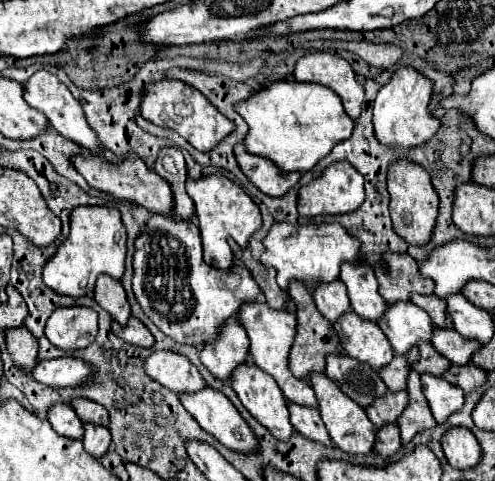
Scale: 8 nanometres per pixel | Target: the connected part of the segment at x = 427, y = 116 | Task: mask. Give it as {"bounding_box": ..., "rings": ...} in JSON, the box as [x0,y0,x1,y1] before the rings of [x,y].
{"bounding_box":[373,66,441,146],"rings":[[[399,66],[391,80],[377,92],[373,102],[373,124],[375,134],[381,144],[401,144],[417,146],[431,138],[441,122],[429,112],[429,100],[433,96],[433,80],[417,72],[413,66]]]}

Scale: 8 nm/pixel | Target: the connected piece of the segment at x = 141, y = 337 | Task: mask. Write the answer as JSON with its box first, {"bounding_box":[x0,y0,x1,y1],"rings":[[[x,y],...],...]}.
{"bounding_box":[111,316,155,348],"rings":[[[133,316],[127,320],[127,326],[121,326],[121,324],[113,322],[111,328],[113,328],[113,332],[115,332],[119,338],[123,338],[125,342],[135,344],[135,346],[141,346],[141,348],[151,348],[153,342],[155,342],[155,340],[153,340],[153,334],[151,334],[137,318],[133,318]]]}

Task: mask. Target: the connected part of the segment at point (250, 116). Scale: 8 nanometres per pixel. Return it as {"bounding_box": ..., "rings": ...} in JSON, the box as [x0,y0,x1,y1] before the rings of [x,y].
{"bounding_box":[235,80,353,172],"rings":[[[277,80],[253,92],[251,98],[237,102],[235,110],[249,126],[243,140],[247,152],[269,158],[283,172],[309,172],[315,162],[327,156],[335,144],[347,140],[353,130],[353,120],[347,118],[337,94],[319,84]]]}

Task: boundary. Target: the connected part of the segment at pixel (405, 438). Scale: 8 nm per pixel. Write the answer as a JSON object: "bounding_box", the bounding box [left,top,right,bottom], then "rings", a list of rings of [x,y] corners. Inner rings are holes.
{"bounding_box":[397,370,437,444],"rings":[[[411,370],[407,376],[407,394],[409,394],[409,404],[403,410],[403,416],[397,420],[403,444],[407,444],[417,432],[423,432],[423,430],[437,426],[437,422],[429,410],[427,398],[421,392],[419,372],[415,372],[415,370]]]}

